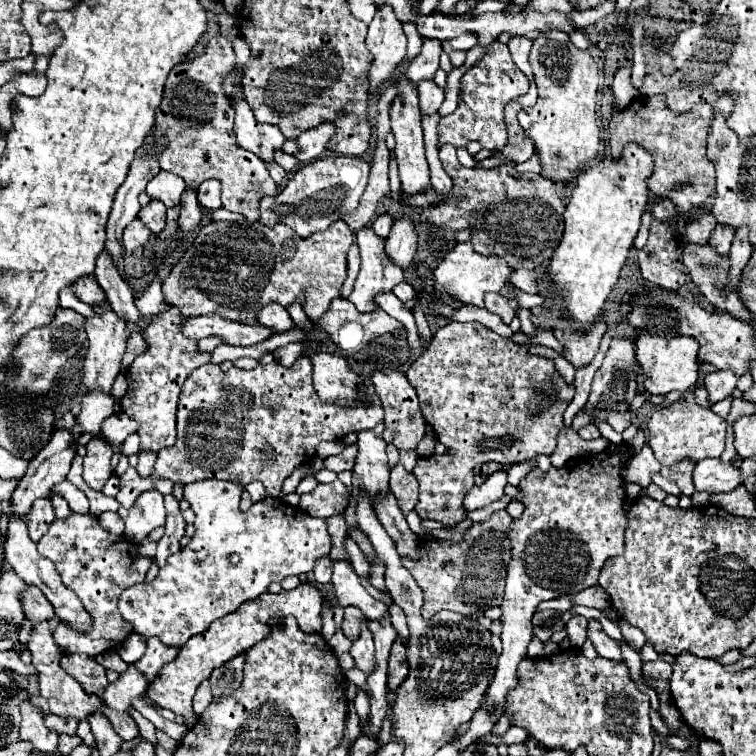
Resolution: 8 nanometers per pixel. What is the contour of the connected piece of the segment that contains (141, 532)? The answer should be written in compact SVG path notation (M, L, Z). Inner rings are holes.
M158 490L142 492L132 508L120 508L118 514L126 524L124 538L138 544L156 526L164 524L164 496Z

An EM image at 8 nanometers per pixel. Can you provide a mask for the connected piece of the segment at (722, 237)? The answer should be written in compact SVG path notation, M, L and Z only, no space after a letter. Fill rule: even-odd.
M718 224L716 230L712 232L708 244L714 246L714 250L718 250L718 254L728 254L730 244L732 244L732 238L734 238L734 228Z

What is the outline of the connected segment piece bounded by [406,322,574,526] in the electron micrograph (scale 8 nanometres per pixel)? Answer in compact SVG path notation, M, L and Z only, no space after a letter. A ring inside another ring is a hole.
M448 322L446 326L438 328L438 332L432 336L430 348L422 352L422 358L412 362L406 378L418 392L426 422L434 426L438 440L447 441L449 447L448 454L418 458L412 472L420 482L420 500L416 504L416 512L424 520L440 520L446 526L454 526L466 518L462 500L474 486L474 466L490 460L516 464L540 454L550 456L554 452L556 438L562 430L562 414L574 396L574 386L568 386L562 380L552 360L530 354L526 346L498 336L478 322Z

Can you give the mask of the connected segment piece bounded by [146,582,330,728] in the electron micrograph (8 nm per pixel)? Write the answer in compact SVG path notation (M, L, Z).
M310 582L300 584L294 590L282 590L280 594L266 592L266 594L262 594L262 596L250 600L250 602L244 602L242 606L238 606L236 612L230 612L228 616L222 616L222 618L214 620L208 626L208 630L204 630L202 634L196 634L194 638L190 638L180 648L176 660L166 664L160 670L160 676L148 686L148 692L146 692L148 700L156 702L162 708L172 710L178 716L184 716L186 726L192 728L198 722L198 716L192 710L194 692L200 686L200 682L210 676L210 672L214 668L222 666L230 658L234 658L234 656L242 654L244 650L252 648L256 642L268 638L270 632L274 630L274 626L270 624L272 620L278 620L278 626L282 626L286 616L294 616L298 620L298 626L302 628L302 632L306 632L306 634L320 634L324 606L330 606L328 600Z

